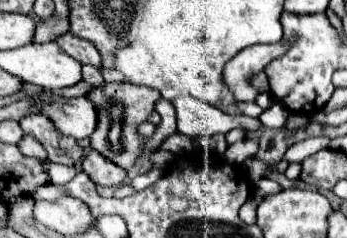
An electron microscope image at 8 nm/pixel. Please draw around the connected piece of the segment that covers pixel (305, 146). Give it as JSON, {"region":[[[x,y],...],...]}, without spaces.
{"region":[[[312,137],[312,139],[304,139],[304,141],[298,141],[294,143],[286,153],[284,153],[284,159],[288,163],[300,163],[302,159],[306,159],[308,155],[320,151],[320,149],[328,149],[330,145],[330,139],[328,137]]]}

